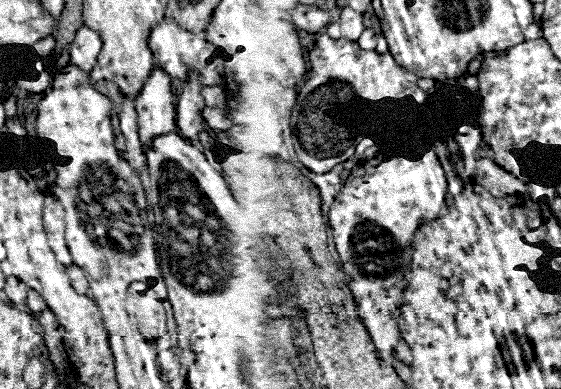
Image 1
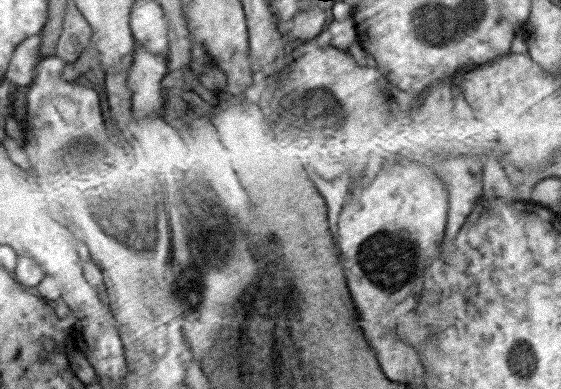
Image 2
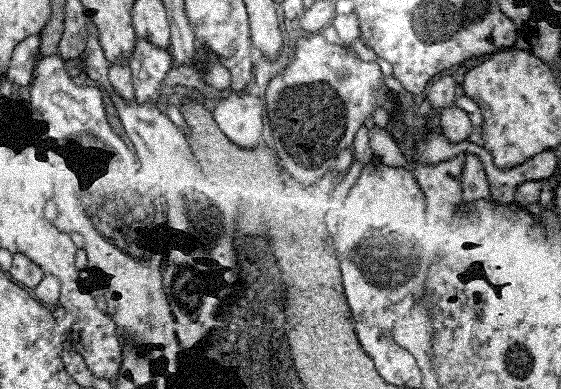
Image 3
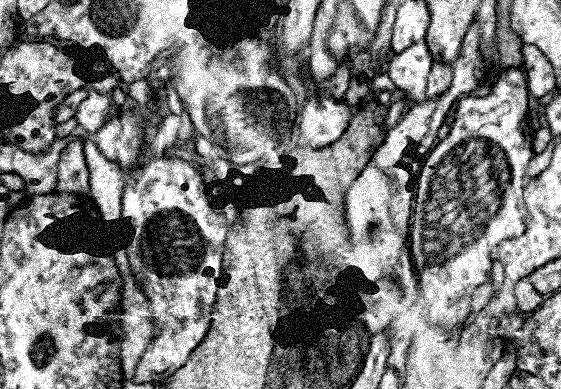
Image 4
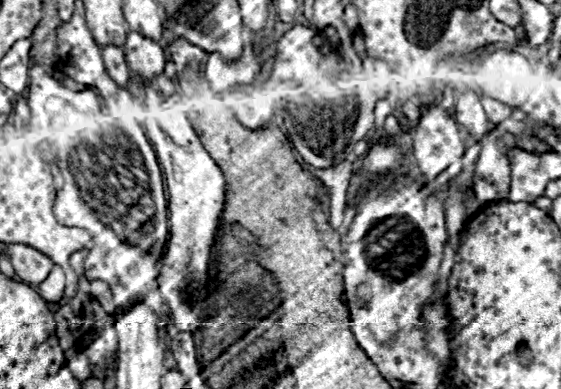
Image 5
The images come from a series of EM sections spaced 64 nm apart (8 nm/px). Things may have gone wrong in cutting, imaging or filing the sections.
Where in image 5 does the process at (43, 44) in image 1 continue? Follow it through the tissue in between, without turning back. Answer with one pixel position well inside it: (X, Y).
(13, 71)

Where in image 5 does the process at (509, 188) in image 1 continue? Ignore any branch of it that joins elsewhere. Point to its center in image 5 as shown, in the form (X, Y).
(492, 178)

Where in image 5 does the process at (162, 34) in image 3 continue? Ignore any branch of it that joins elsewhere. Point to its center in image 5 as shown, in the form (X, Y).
(141, 11)

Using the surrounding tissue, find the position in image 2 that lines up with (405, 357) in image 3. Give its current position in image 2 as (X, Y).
(408, 355)

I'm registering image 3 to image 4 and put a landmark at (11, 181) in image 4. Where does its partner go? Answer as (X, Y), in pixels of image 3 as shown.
(534, 189)

